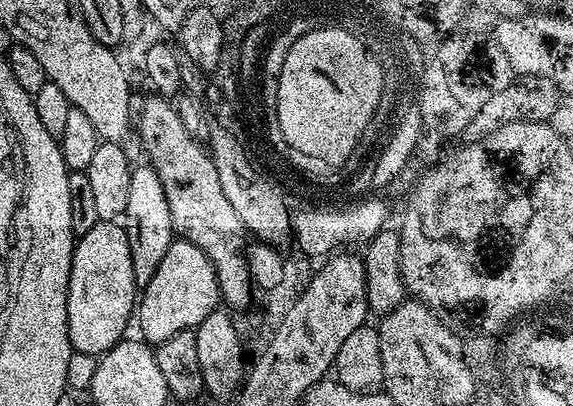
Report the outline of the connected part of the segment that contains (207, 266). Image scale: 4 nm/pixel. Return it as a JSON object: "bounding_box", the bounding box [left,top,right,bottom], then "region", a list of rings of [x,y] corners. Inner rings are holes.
{"bounding_box":[136,239,219,347],"region":[[[176,239],[168,247],[164,259],[160,259],[160,267],[156,267],[156,275],[141,290],[136,301],[136,329],[151,346],[157,347],[164,339],[172,339],[176,331],[197,329],[214,309],[219,308],[218,280],[216,271],[200,251],[187,241]]]}

